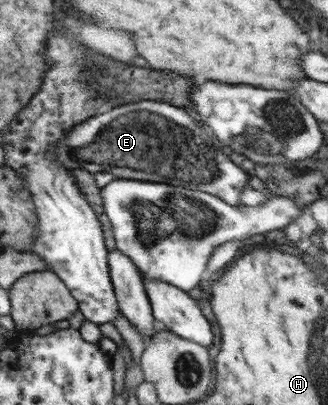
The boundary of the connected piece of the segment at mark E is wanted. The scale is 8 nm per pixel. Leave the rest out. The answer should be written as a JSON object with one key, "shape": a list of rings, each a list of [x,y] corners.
{"shape":[[[155,100],[137,101],[92,117],[75,132],[68,133],[68,139],[60,141],[56,154],[64,166],[74,170],[86,168],[93,173],[110,172],[122,179],[168,182],[215,194],[234,206],[240,205],[240,192],[248,178],[240,168],[239,158],[224,154],[222,148],[214,144],[214,137],[208,136],[208,132],[194,122],[186,108]]]}

